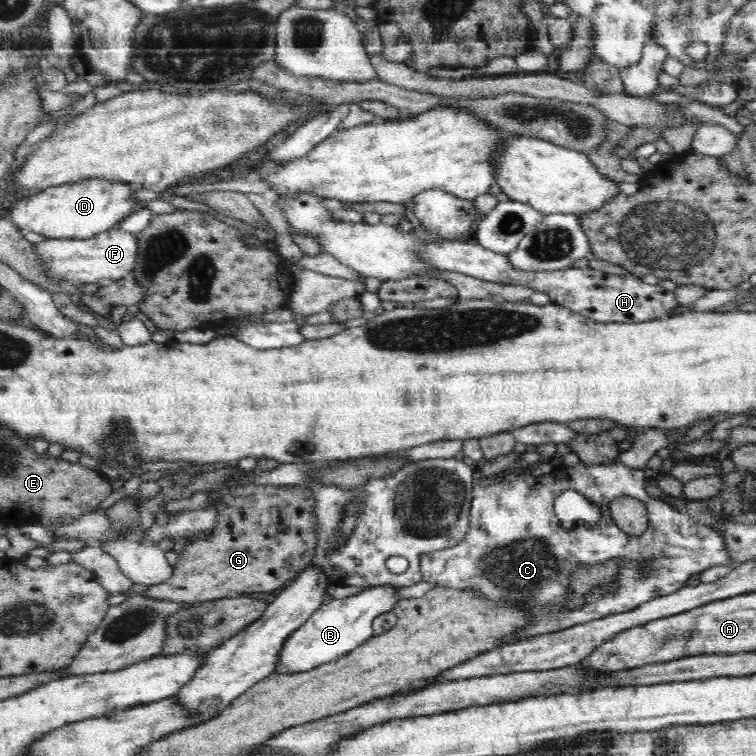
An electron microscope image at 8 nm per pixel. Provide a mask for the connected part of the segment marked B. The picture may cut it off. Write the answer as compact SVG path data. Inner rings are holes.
M381 585L364 589L350 598L327 601L308 618L306 623L296 628L286 638L272 673L290 674L309 671L321 664L338 660L358 646L364 645L364 642L374 636L372 622L380 617L380 614L393 612L402 602L398 597L400 589L401 587L393 585Z

